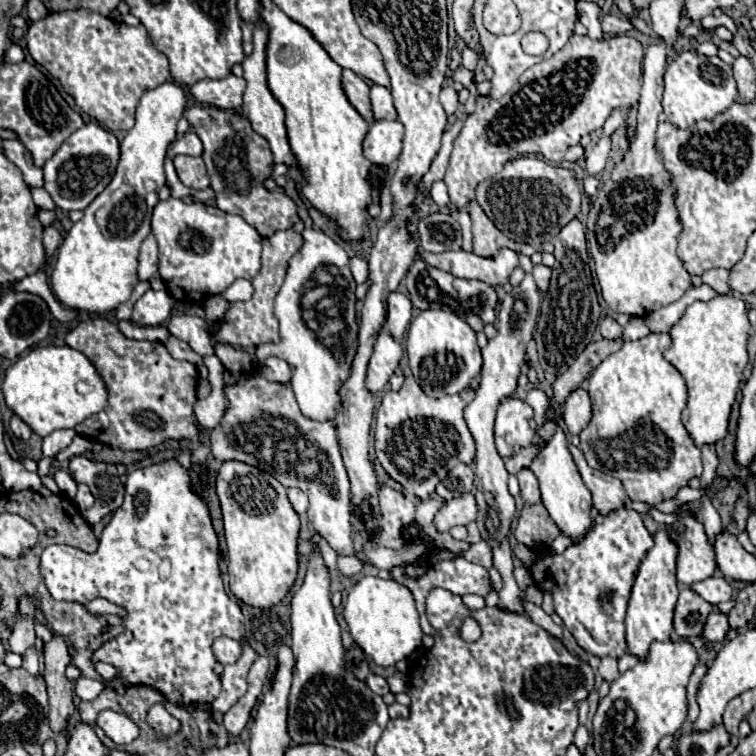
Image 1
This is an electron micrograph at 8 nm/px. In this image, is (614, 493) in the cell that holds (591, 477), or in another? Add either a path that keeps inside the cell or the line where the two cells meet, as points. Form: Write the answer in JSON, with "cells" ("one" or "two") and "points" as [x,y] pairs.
{"cells":"one","points":[[604,485]]}

